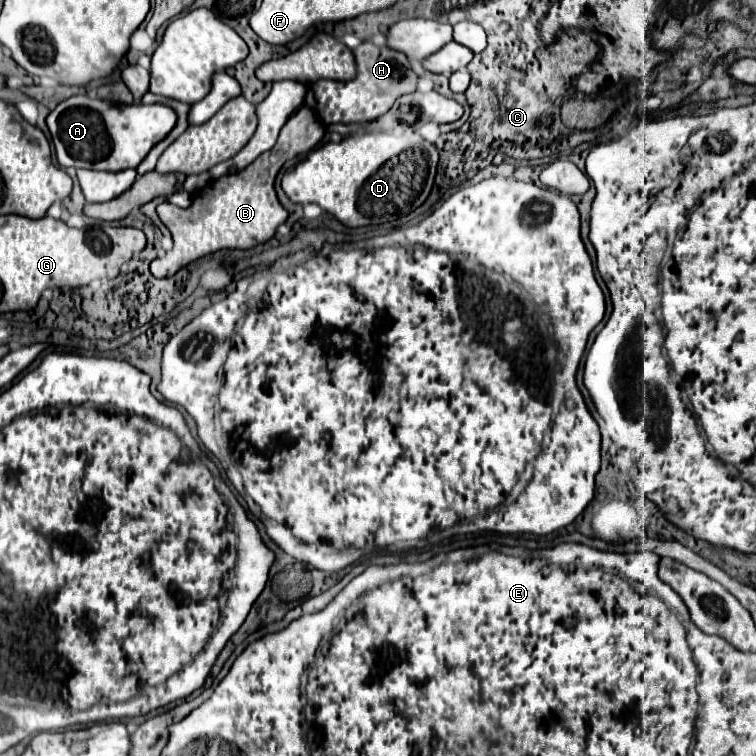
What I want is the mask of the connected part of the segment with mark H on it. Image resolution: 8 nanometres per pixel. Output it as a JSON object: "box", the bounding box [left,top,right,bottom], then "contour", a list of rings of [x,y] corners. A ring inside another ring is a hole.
{"box":[310,42,416,124],"contour":[[[362,42],[356,50],[356,68],[358,76],[350,82],[334,82],[334,80],[318,80],[310,86],[310,94],[316,102],[316,116],[324,124],[354,124],[354,122],[370,122],[378,116],[386,114],[396,98],[402,94],[410,94],[416,90],[416,72],[412,70],[408,58],[402,52],[396,52],[386,46],[374,46],[372,42]]]}

